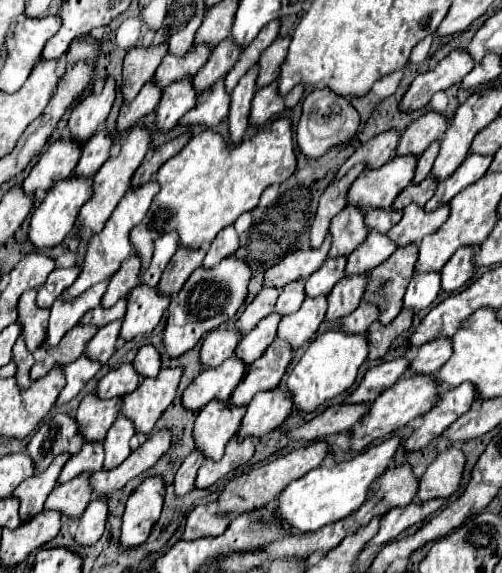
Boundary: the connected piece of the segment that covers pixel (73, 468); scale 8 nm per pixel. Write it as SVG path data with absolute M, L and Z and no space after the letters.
M85 443L83 449L73 455L61 469L57 483L67 483L69 479L75 479L77 475L89 471L101 471L103 467L103 445L101 443Z

